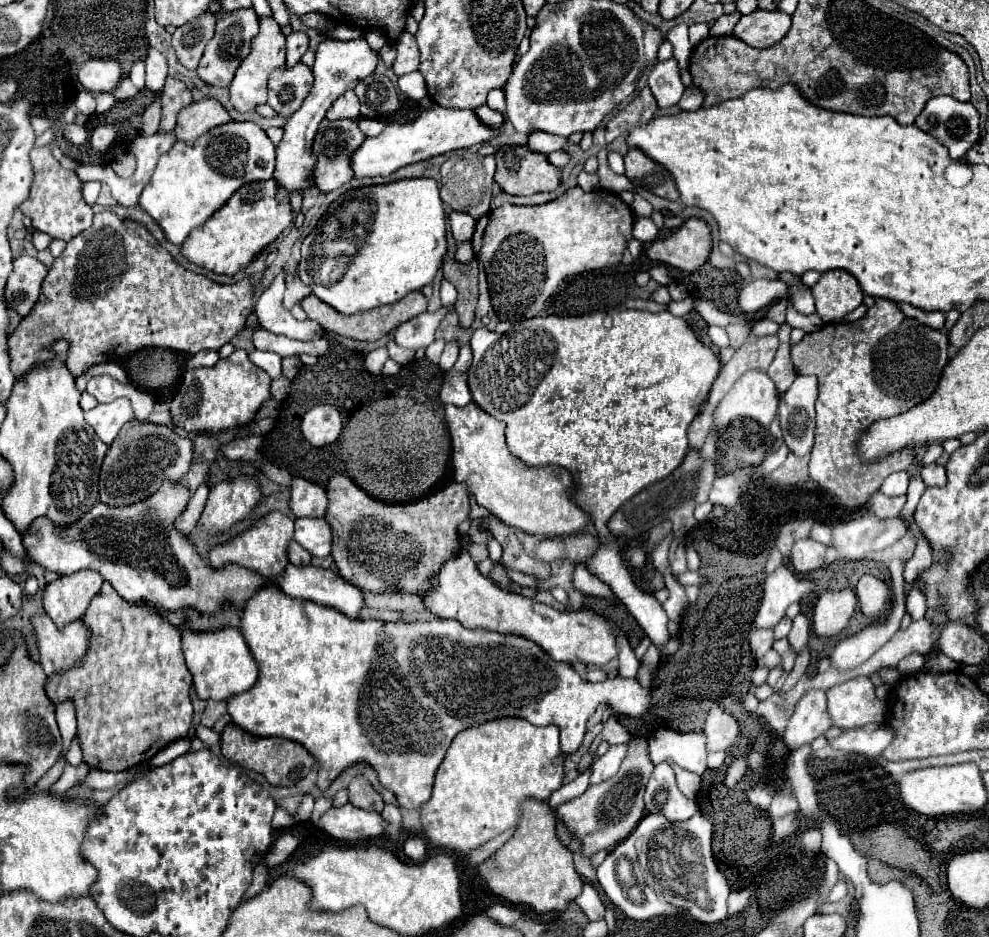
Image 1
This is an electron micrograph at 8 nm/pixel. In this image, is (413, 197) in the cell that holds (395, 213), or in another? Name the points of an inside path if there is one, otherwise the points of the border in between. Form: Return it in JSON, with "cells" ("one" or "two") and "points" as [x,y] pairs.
{"cells":"one","points":[[405,208]]}

